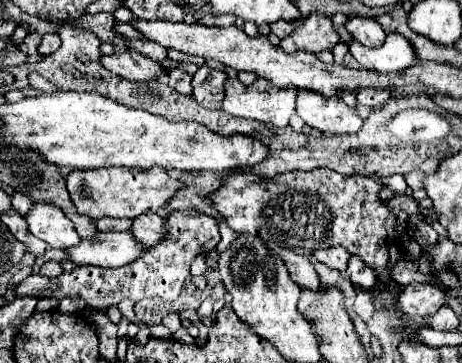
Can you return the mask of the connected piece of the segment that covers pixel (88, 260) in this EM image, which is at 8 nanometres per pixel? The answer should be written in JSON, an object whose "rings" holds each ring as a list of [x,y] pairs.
{"rings":[[[129,231],[125,233],[99,233],[97,239],[81,239],[77,247],[67,253],[75,265],[97,265],[97,267],[123,267],[135,261],[147,247],[137,243]]]}

